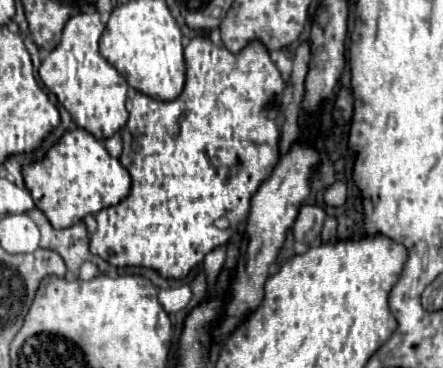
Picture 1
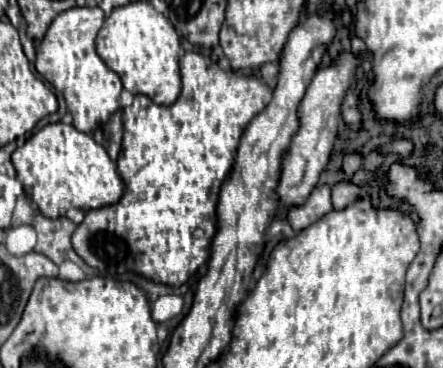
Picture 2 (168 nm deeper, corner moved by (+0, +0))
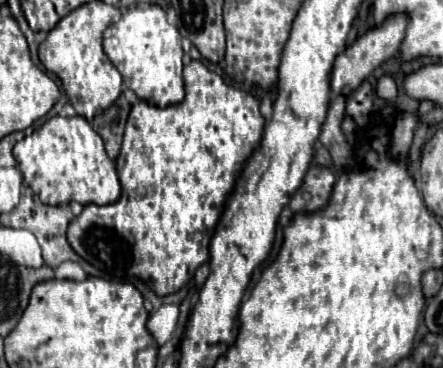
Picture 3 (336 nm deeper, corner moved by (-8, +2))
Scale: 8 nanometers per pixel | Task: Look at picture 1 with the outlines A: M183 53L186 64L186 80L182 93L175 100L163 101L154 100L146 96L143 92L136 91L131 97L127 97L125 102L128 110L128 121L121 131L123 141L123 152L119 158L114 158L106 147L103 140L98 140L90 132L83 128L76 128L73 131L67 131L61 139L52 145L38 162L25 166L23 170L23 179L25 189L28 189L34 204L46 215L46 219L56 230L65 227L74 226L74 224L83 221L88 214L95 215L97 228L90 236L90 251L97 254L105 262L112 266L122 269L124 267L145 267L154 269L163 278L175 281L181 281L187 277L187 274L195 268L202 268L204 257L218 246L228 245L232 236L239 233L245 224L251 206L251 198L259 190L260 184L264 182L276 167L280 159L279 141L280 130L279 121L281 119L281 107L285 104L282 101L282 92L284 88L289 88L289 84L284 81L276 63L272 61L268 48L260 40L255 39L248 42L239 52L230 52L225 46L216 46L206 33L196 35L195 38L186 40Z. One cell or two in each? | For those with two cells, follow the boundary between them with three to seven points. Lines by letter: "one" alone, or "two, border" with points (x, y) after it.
A: two, border (119, 158), (121, 165), (129, 173), (130, 189), (119, 202), (103, 207), (96, 215)

